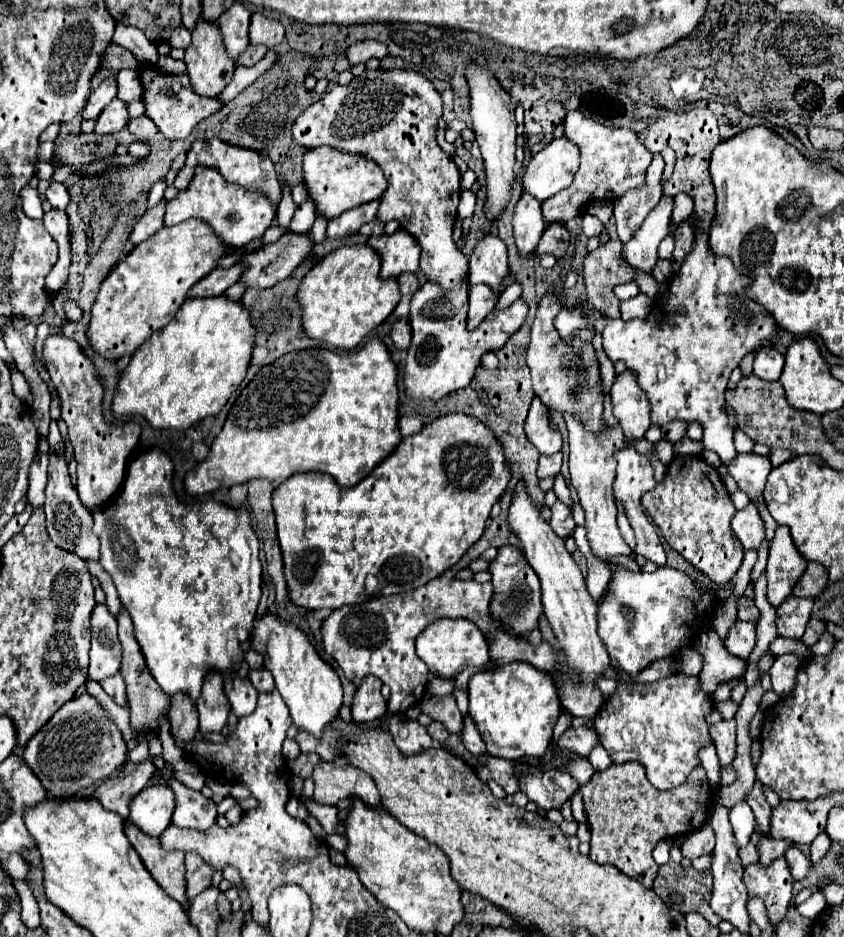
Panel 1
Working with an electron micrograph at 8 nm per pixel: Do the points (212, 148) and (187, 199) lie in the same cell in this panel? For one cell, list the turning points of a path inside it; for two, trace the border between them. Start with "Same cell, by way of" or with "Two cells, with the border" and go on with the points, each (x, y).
Two cells, with the border (179, 191), (185, 190), (188, 187), (192, 176), (194, 176), (193, 171), (199, 165), (216, 169), (230, 184), (240, 185), (242, 188), (252, 191)

